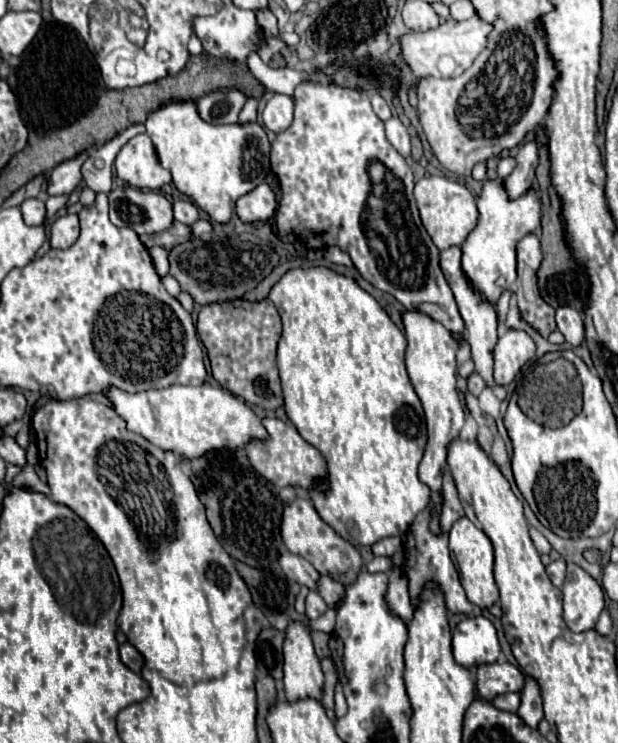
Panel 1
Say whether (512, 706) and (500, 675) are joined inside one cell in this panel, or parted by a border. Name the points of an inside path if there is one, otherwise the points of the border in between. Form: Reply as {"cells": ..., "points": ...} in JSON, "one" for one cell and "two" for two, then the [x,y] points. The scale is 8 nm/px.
{"cells":"two","points":[[493,703],[493,701],[497,699],[498,696],[503,696],[514,692],[521,692]]}

